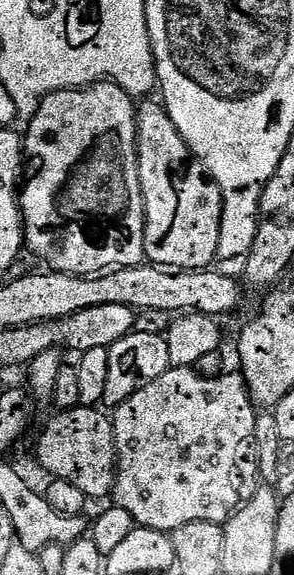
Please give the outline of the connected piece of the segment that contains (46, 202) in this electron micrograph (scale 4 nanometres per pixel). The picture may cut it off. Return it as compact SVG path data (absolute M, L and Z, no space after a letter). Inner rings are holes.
M99 81L73 91L57 91L38 106L27 127L30 128L24 131L25 179L20 191L25 246L46 259L47 268L63 271L66 275L97 275L120 267L139 266L146 259L146 201L142 196L142 181L138 172L138 113L132 96L113 81ZM58 231L62 231L62 247L58 247Z

